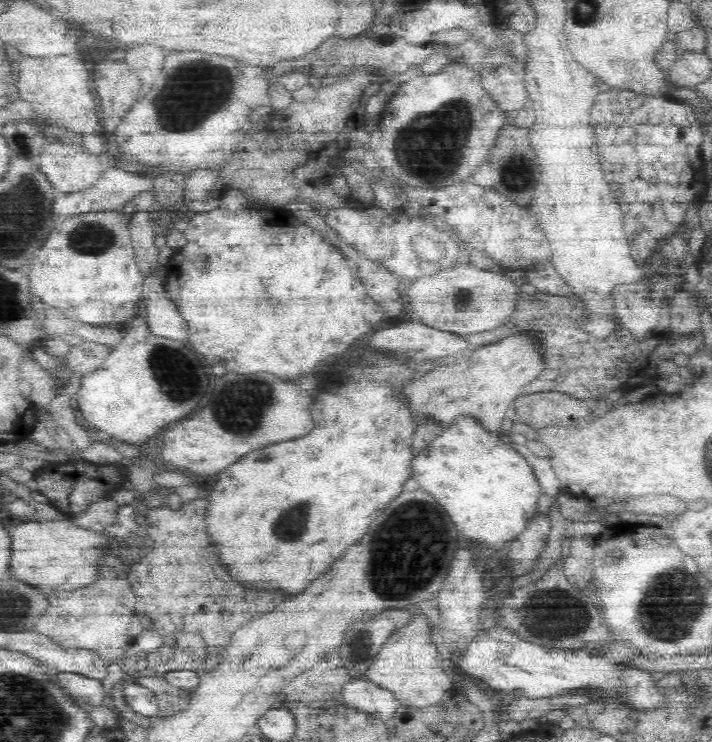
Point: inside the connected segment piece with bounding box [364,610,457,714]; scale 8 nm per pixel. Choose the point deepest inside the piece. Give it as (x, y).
(409, 664)

